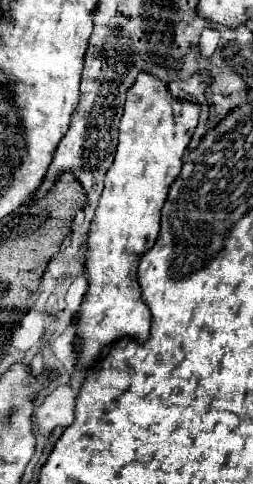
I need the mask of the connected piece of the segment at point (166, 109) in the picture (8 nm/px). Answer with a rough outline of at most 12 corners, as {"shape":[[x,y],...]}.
{"shape":[[140,72],[88,234],[80,366],[146,340],[138,264],[200,104]]}

